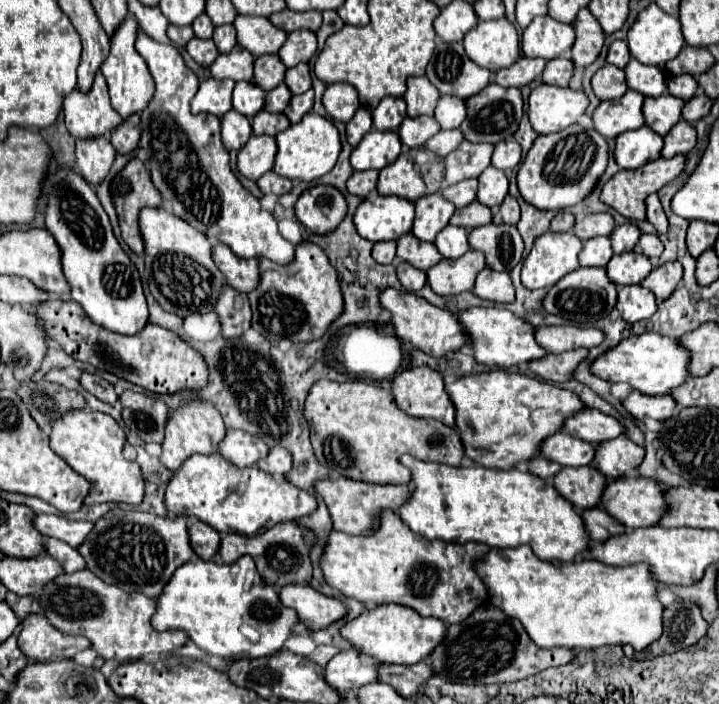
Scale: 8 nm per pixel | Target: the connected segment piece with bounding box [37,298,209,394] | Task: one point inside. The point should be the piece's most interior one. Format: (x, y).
(172, 365)

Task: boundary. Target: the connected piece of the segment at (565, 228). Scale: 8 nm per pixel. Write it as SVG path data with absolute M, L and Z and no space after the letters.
M559 212L553 220L551 220L551 232L569 232L573 228L573 214L569 212Z

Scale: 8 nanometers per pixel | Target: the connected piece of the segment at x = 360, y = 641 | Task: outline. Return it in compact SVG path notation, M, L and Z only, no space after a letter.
M383 604L373 610L365 610L355 620L347 622L341 628L341 636L347 638L357 650L361 662L370 658L387 662L387 664L417 664L427 658L435 646L441 644L445 638L447 628L445 622L439 618L423 618L415 610L401 606L401 604Z

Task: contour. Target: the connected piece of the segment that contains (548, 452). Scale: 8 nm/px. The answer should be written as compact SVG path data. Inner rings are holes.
M557 432L541 444L541 454L561 466L577 468L591 464L591 460L595 458L595 446L565 432Z

